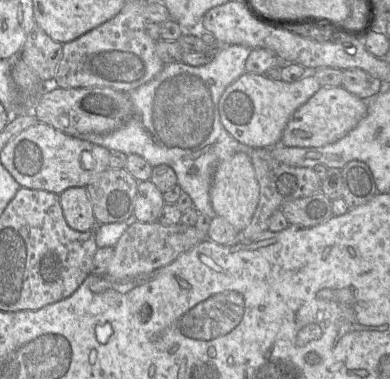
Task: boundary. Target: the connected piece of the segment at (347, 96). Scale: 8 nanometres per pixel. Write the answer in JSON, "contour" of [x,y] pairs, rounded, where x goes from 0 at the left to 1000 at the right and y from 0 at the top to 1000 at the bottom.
{"contour":[[[877,227],[823,230],[738,319],[715,380],[736,388],[823,388],[887,359],[933,311],[944,269]]]}

